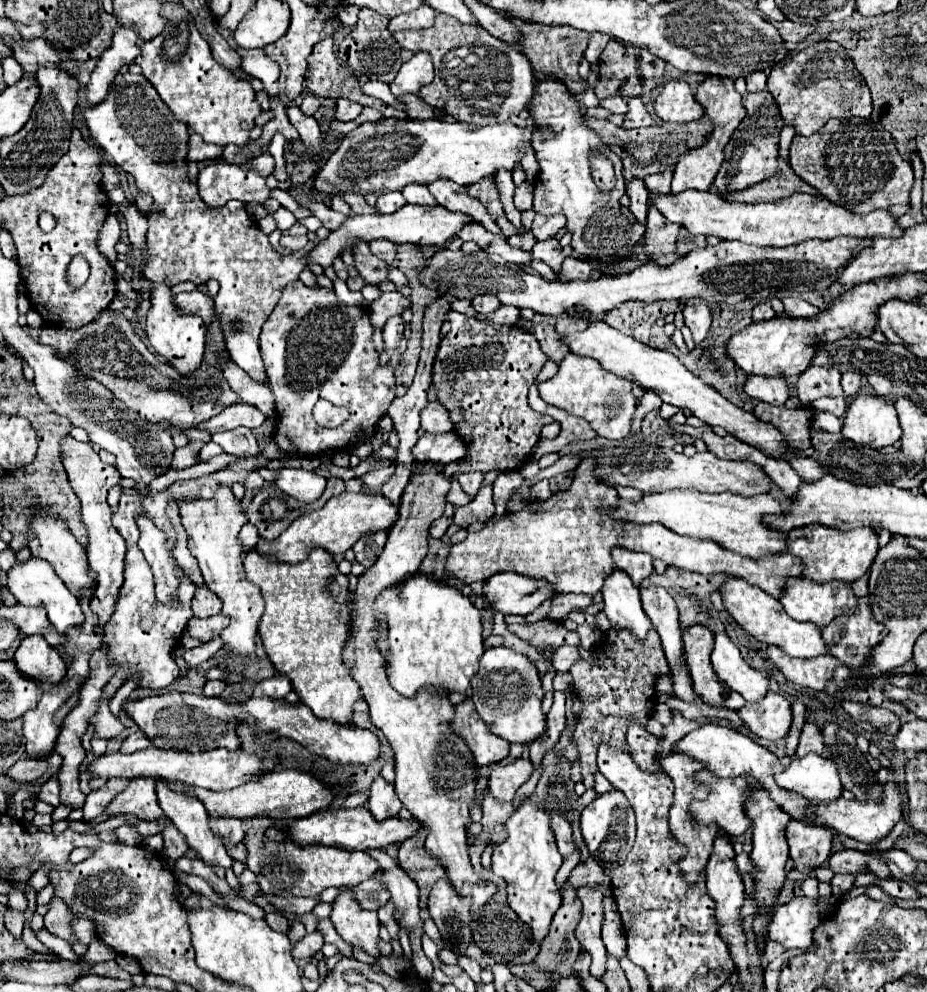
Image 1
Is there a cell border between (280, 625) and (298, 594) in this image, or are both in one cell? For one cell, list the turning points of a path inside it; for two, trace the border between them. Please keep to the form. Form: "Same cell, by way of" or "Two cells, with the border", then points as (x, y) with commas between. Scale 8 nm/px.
Same cell, by way of (286, 614), (288, 599)

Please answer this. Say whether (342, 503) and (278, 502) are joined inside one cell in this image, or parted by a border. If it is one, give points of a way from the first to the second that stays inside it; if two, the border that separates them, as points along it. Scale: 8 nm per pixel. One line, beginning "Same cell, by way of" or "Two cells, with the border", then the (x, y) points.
Two cells, with the border (261, 538), (276, 540), (299, 516), (304, 516), (322, 508), (329, 501), (329, 498), (345, 491)

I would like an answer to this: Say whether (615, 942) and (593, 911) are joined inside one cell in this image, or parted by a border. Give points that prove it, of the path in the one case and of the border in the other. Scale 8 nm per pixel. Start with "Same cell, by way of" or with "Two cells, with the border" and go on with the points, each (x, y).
Two cells, with the border (600, 884), (600, 889), (604, 890), (605, 893), (603, 902), (604, 922), (602, 927), (602, 939), (604, 945), (606, 946), (608, 955)

